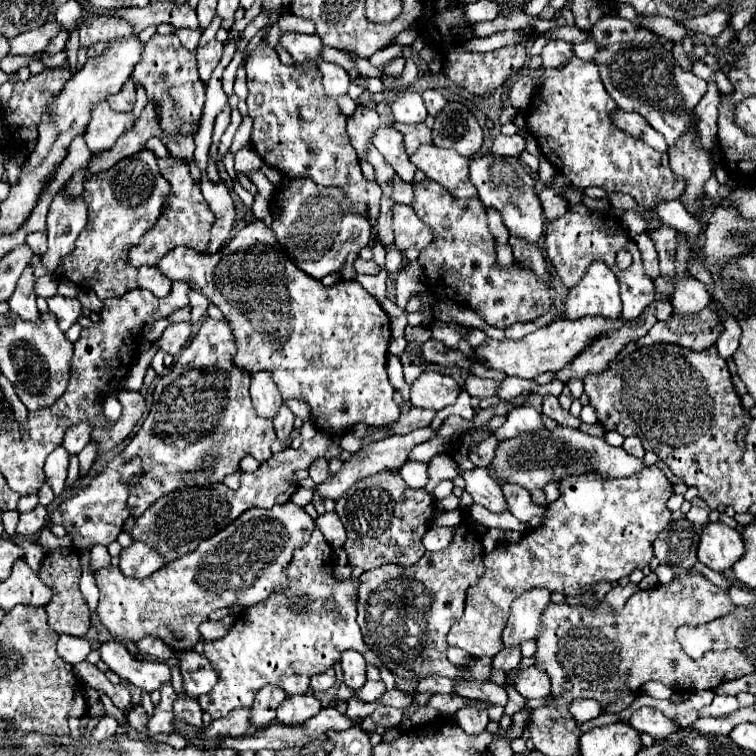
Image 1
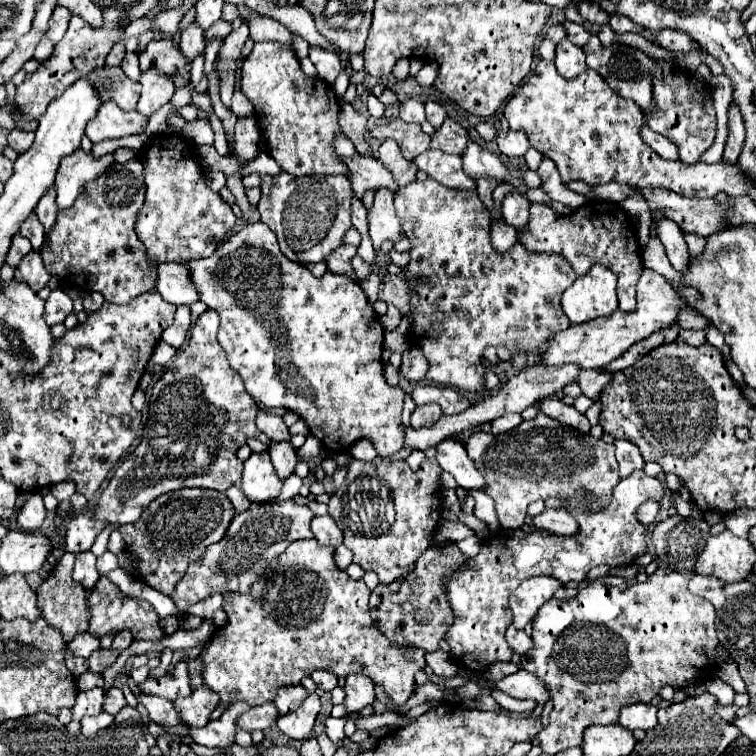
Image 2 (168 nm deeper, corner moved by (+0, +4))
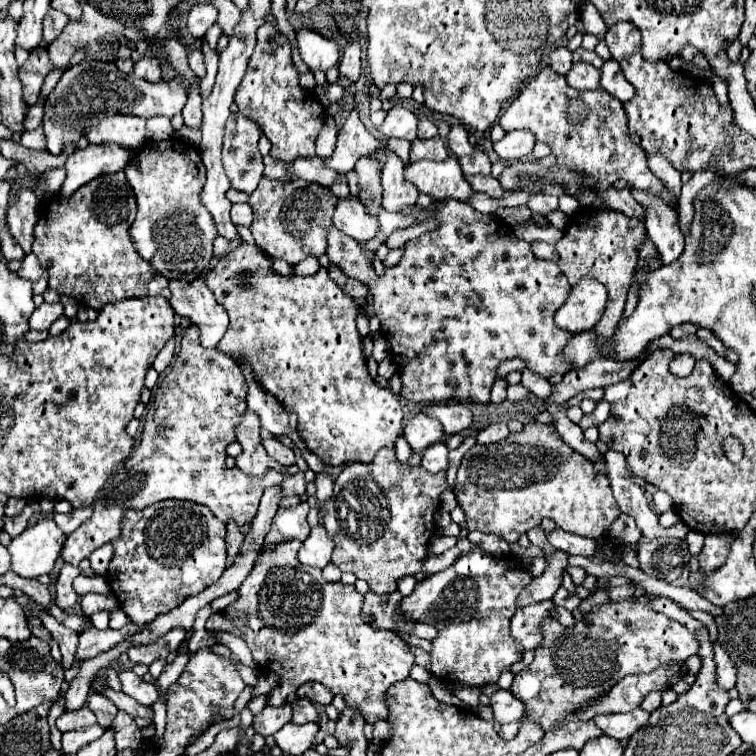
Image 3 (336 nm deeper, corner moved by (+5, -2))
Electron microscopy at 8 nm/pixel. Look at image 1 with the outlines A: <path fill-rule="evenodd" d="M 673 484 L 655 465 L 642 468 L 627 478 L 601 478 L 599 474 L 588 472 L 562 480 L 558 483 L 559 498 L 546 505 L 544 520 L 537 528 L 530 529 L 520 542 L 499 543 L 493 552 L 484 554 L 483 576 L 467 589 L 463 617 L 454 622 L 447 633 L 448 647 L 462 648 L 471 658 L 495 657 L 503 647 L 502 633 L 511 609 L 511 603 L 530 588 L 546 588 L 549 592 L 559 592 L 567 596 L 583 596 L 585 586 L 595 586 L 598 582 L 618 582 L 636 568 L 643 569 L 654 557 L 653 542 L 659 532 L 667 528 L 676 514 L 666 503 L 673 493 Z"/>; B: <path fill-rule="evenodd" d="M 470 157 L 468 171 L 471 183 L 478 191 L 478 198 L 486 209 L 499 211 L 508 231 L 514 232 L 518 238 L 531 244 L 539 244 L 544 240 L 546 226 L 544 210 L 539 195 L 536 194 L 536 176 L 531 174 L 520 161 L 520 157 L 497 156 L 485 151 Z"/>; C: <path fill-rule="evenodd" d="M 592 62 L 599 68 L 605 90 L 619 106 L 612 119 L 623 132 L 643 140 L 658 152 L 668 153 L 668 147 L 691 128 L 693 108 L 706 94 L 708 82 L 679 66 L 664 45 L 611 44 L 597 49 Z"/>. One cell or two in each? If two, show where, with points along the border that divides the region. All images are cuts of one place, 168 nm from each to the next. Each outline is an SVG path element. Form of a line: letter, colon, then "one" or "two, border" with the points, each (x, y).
A: one
B: one
C: two, border (619, 109), (622, 108), (625, 111), (638, 113), (663, 136), (668, 146)

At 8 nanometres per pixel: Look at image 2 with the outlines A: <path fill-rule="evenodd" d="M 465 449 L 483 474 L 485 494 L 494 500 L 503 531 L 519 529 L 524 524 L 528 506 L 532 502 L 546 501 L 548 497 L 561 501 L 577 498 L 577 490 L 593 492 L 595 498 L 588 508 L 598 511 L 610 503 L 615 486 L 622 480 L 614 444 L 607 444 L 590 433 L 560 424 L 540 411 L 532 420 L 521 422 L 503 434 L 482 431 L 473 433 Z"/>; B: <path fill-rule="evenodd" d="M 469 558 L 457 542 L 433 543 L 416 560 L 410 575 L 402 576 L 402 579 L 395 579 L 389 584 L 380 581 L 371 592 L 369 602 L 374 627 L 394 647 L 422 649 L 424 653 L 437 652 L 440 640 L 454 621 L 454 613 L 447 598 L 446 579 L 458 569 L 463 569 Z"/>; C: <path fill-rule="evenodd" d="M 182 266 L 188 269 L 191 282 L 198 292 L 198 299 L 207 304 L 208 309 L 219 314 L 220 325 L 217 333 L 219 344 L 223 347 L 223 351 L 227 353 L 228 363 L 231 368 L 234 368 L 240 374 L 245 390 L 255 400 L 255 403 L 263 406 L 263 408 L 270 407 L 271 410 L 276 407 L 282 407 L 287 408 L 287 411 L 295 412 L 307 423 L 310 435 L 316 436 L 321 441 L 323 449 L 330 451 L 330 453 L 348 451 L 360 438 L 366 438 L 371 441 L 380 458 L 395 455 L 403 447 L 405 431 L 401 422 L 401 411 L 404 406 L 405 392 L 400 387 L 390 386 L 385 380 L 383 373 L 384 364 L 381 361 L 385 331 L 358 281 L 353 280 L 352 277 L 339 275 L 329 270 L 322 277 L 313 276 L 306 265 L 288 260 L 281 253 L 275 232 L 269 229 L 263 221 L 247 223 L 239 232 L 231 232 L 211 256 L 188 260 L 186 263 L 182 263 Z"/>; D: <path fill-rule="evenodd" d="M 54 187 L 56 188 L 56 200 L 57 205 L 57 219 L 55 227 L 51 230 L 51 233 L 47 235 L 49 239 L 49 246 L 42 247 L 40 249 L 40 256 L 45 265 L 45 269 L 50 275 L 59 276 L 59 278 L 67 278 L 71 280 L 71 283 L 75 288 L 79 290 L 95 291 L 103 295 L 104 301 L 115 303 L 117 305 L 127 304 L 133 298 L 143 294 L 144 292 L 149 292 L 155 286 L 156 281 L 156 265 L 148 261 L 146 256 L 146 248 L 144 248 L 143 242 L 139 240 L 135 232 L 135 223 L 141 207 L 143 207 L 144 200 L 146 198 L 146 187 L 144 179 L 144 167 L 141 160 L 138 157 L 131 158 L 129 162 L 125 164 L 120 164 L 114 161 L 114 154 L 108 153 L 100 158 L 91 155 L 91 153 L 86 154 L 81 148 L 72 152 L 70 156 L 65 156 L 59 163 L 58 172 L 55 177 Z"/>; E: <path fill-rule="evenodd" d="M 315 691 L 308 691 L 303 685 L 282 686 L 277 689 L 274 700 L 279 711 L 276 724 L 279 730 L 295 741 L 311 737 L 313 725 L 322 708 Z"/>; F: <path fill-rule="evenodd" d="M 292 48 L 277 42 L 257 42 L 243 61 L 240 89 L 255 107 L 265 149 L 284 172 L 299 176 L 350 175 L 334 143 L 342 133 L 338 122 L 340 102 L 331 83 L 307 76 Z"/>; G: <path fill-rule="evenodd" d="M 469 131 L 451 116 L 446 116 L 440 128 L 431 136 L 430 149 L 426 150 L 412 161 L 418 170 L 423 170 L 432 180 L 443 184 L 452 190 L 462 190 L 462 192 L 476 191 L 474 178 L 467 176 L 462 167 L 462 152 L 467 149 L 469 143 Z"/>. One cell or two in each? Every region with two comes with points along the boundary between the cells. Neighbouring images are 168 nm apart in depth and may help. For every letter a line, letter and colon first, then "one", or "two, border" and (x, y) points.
A: one
B: one
C: one
D: two, border (114, 161), (83, 187), (83, 191), (69, 207), (58, 213)
E: two, border (311, 692), (293, 711), (280, 715)
F: one
G: two, border (430, 149), (438, 148), (449, 153), (461, 155)

